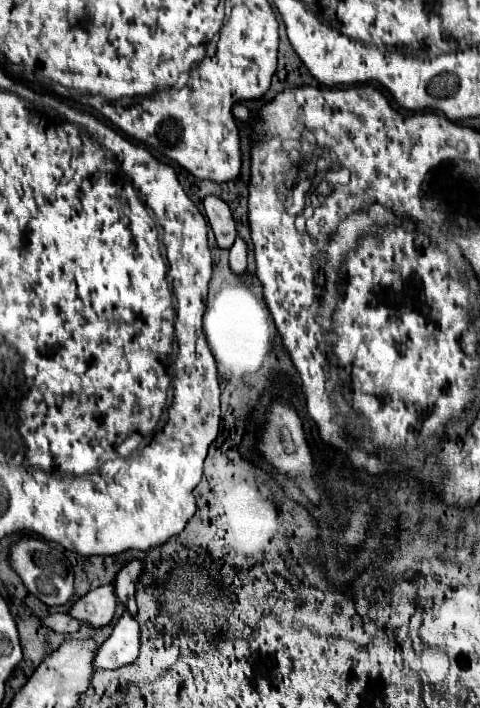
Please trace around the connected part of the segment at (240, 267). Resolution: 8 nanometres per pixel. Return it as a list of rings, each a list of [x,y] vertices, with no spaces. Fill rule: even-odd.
[[[236,236],[236,242],[230,248],[230,268],[236,274],[242,274],[246,268],[246,242],[240,236]]]

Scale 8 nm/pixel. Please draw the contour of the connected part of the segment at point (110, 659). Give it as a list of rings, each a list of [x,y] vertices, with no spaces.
[[[122,614],[108,640],[94,654],[94,670],[114,670],[138,658],[140,628],[136,618]]]

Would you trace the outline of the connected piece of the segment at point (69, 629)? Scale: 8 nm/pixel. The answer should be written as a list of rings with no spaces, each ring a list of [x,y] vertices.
[[[50,614],[50,616],[44,616],[40,618],[42,626],[54,630],[54,632],[60,632],[60,634],[72,634],[80,628],[80,622],[70,618],[68,614]]]

